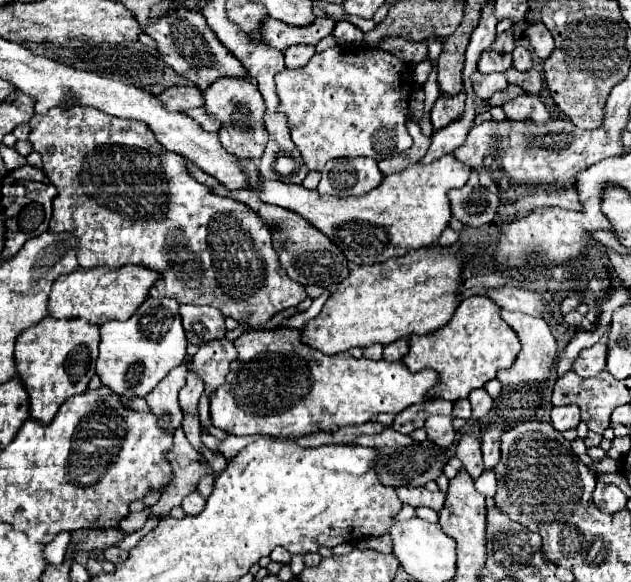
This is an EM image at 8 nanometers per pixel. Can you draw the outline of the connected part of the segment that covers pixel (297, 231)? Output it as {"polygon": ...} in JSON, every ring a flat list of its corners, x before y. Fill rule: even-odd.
{"polygon":[[239,159,239,167,243,169,243,173,249,177,249,183,247,187,239,189,239,191,231,191,227,189,225,185,215,185,211,187,211,191,215,195,221,195,221,197,231,197,235,201,241,201,245,203,247,207,251,207,269,227,273,227,273,247,279,255,279,263,281,267,287,271,287,275,301,283,301,285,321,285,321,287,333,287,337,285,341,279,345,279,349,275,349,269,347,269,347,259,343,255,343,251,323,233,319,233,317,227,313,227,309,221,305,221,301,215,293,213,293,211,287,211,283,207,277,207,277,205,267,205,261,201,261,185,259,185,259,173,257,173,257,165,253,159]]}

